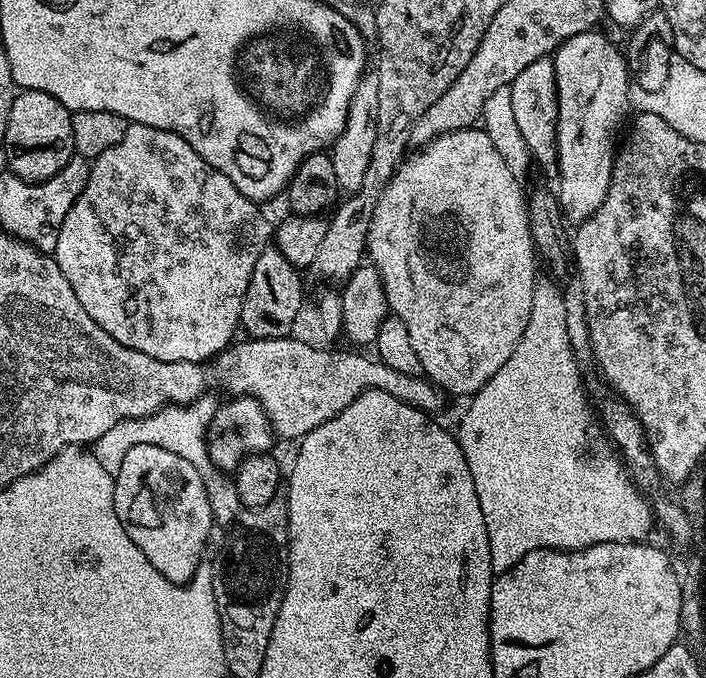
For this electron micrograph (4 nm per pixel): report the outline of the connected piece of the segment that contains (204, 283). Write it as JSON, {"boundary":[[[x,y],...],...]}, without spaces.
{"boundary":[[[129,123],[122,142],[110,146],[106,154],[91,161],[86,186],[70,206],[70,214],[66,214],[66,222],[62,222],[62,230],[58,230],[58,246],[54,255],[62,274],[66,274],[66,282],[70,282],[70,290],[74,290],[86,314],[90,314],[90,318],[94,318],[94,322],[110,334],[110,338],[122,342],[122,346],[130,350],[150,354],[150,358],[158,358],[162,362],[204,364],[211,356],[212,359],[219,357],[237,339],[242,298],[246,294],[250,274],[254,274],[254,262],[258,262],[258,254],[262,254],[262,250],[270,244],[270,224],[268,228],[268,220],[260,213],[260,208],[261,205],[246,198],[246,194],[242,194],[242,190],[238,190],[226,174],[211,168],[176,132]]]}

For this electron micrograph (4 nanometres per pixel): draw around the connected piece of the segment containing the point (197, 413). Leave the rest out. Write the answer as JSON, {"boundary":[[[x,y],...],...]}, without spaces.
{"boundary":[[[211,394],[199,396],[187,406],[165,406],[150,416],[142,419],[126,419],[116,423],[102,436],[94,442],[93,452],[98,458],[98,462],[105,467],[106,472],[115,477],[118,469],[122,466],[122,461],[126,458],[127,451],[138,445],[162,446],[163,450],[177,451],[182,449],[191,466],[198,470],[205,490],[208,491],[209,502],[213,506],[218,506],[218,520],[224,526],[235,524],[236,517],[242,511],[242,505],[238,498],[238,490],[235,483],[219,468],[214,466],[214,462],[208,453],[208,427],[212,421],[218,407],[218,400]]]}

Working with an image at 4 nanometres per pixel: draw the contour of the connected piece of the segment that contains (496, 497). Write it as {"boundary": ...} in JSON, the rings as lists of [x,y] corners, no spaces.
{"boundary":[[[548,274],[541,275],[534,286],[534,302],[530,306],[530,318],[526,322],[526,330],[514,346],[514,354],[506,358],[502,370],[490,378],[478,391],[472,393],[467,401],[468,409],[460,420],[460,429],[455,429],[454,435],[462,454],[466,458],[466,466],[470,466],[470,478],[474,478],[474,490],[478,494],[478,506],[482,506],[482,518],[486,518],[486,534],[490,538],[490,558],[492,559],[493,573],[499,574],[510,570],[526,554],[543,548],[558,548],[561,550],[575,550],[577,548],[589,548],[595,544],[606,542],[622,542],[631,544],[633,542],[644,542],[649,539],[654,528],[654,513],[652,505],[642,495],[639,488],[632,483],[623,463],[614,455],[613,449],[602,439],[597,425],[594,423],[594,412],[588,409],[588,400],[584,397],[584,384],[580,381],[581,365],[577,364],[576,356],[572,353],[570,337],[566,334],[566,314],[570,311],[569,305],[564,305],[564,296],[560,288],[552,284],[553,277]]]}

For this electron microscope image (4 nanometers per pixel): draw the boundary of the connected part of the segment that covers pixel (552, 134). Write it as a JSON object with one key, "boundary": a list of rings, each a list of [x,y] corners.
{"boundary":[[[551,57],[538,59],[526,66],[518,77],[515,78],[511,90],[514,119],[517,121],[518,130],[530,149],[535,165],[552,178],[559,175],[557,166],[557,76]]]}

